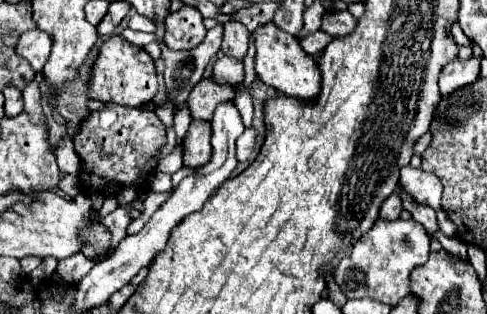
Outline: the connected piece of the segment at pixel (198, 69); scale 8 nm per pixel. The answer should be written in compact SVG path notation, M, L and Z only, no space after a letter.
M222 24L208 30L204 42L198 44L196 48L192 48L190 52L174 52L174 50L166 48L164 42L160 42L162 58L166 62L164 84L166 84L166 96L168 98L166 98L166 102L156 102L154 104L156 108L172 102L174 112L178 112L186 104L190 90L202 80L206 64L220 50L222 32L224 32Z

